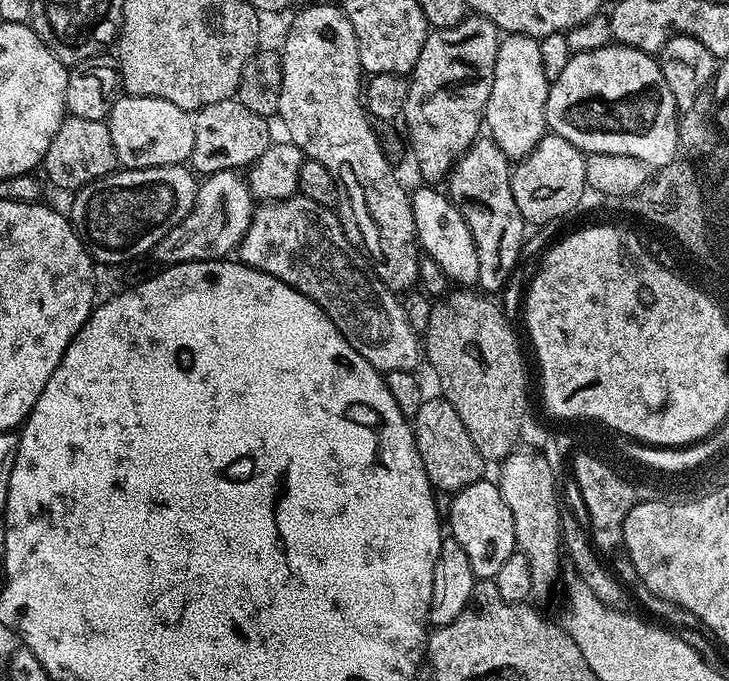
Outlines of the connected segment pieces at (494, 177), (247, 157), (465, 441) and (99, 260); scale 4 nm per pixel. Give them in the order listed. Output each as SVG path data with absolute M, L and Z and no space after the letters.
M490 138L477 139L460 157L454 171L447 177L447 195L462 214L466 226L472 231L474 246L478 250L478 278L476 284L484 294L500 294L516 272L520 260L520 247L526 244L526 221L514 202L510 161Z
M235 98L214 102L200 109L193 115L192 121L194 150L190 164L200 174L247 169L274 140L274 136L268 133L269 121L254 114L254 110L246 110L246 106L242 106L242 102Z
M425 399L422 410L418 410L414 417L414 431L418 454L422 458L422 466L426 466L426 474L433 489L455 494L466 486L485 479L486 462L478 446L474 446L470 434L466 434L466 426L462 426L458 410L454 410L448 400Z
M179 164L161 168L124 168L79 189L73 195L76 197L72 200L70 219L73 228L80 236L80 241L84 243L85 250L90 253L97 265L119 264L119 266L124 266L129 261L147 257L155 245L161 242L162 238L170 233L170 230L178 226L186 218L186 214L190 214L194 206L197 187L197 177L187 167Z

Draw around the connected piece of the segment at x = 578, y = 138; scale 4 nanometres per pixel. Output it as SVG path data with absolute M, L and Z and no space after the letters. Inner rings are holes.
M612 42L607 47L590 49L588 52L577 52L566 62L562 74L551 81L546 98L546 122L548 128L555 135L566 138L573 146L585 154L597 152L598 154L626 154L630 158L638 158L642 163L647 164L649 169L659 170L671 162L678 155L680 139L678 138L678 109L674 102L674 94L670 94L670 86L666 86L666 78L662 78L662 70L659 63L649 53L639 52L636 48L626 48L622 44Z

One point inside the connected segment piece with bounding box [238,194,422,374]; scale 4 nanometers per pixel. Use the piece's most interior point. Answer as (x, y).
(301, 242)

